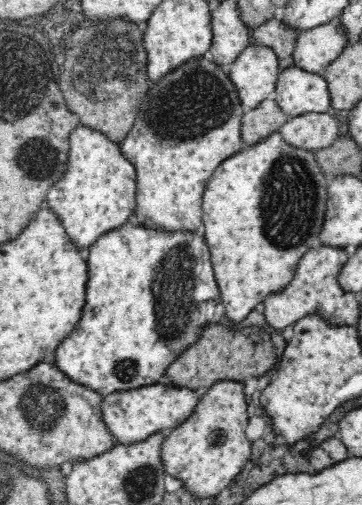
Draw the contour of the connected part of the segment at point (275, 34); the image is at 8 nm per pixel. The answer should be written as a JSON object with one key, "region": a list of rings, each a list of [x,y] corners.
{"region":[[[273,16],[264,20],[258,27],[252,28],[256,43],[268,45],[278,52],[280,59],[293,55],[300,29],[286,24],[283,19],[278,20]]]}

